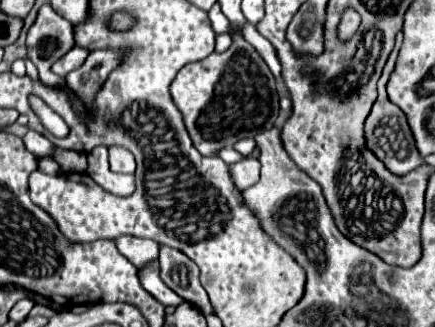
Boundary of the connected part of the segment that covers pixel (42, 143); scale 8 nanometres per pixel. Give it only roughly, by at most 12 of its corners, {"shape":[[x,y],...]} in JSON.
{"shape":[[33,130],[23,136],[23,142],[33,154],[49,156],[53,150],[45,136]]}

